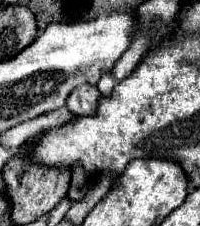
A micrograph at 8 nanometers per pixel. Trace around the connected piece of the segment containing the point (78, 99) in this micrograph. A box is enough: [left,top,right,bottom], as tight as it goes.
[67,84,101,116]

